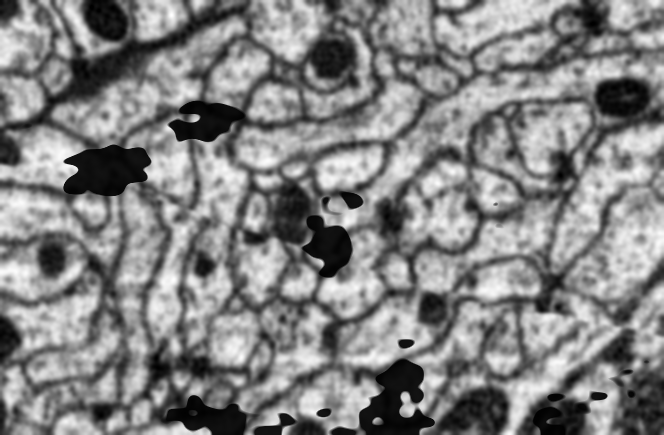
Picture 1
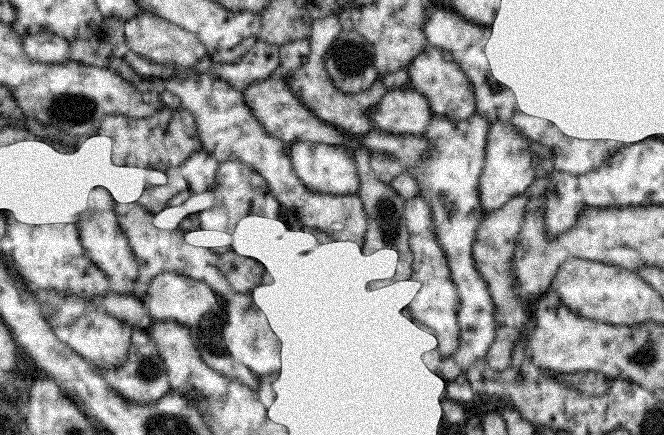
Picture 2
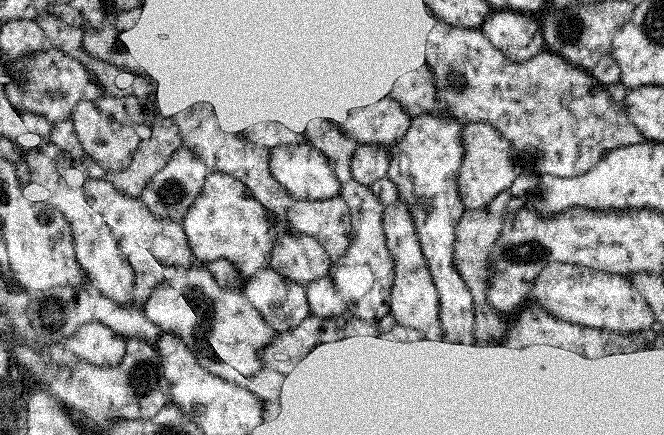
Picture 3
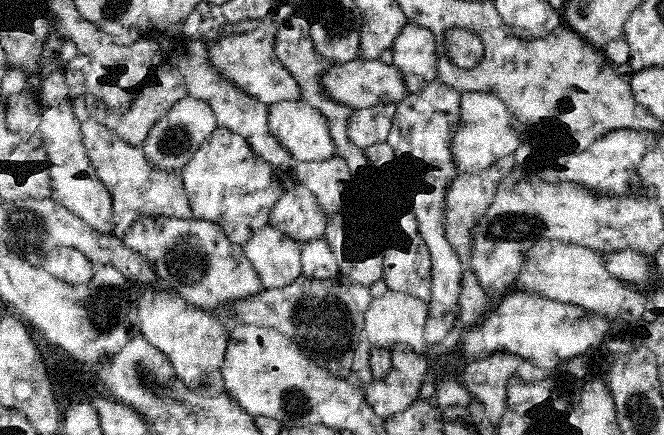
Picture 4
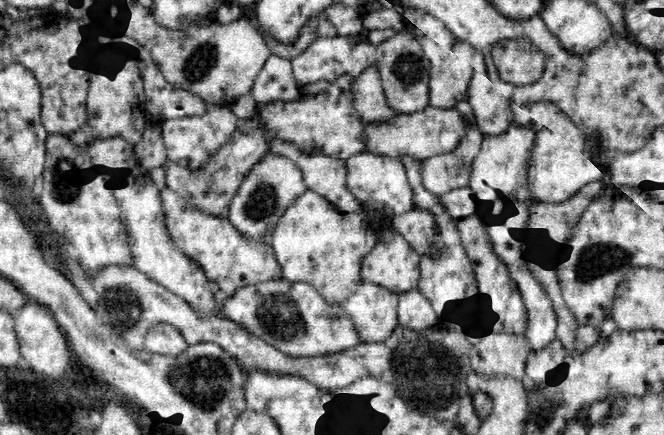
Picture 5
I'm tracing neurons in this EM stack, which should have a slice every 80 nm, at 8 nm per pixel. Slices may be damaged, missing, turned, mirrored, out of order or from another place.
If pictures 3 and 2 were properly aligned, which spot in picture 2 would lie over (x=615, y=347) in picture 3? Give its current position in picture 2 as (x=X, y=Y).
(x=627, y=347)

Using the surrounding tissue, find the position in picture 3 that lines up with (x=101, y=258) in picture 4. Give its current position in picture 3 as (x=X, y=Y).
(x=126, y=336)

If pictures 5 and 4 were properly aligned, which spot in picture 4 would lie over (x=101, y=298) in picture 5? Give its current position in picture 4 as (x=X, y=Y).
(x=6, y=217)

